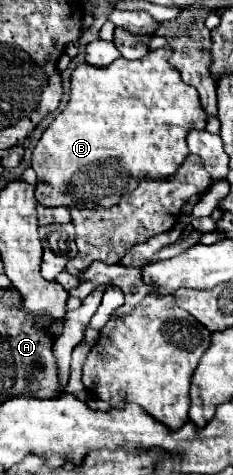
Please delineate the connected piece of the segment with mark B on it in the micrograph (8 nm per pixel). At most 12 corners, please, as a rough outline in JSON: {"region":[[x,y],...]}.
{"region":[[169,64],[73,70],[35,198],[111,208],[175,174],[207,116]]}

